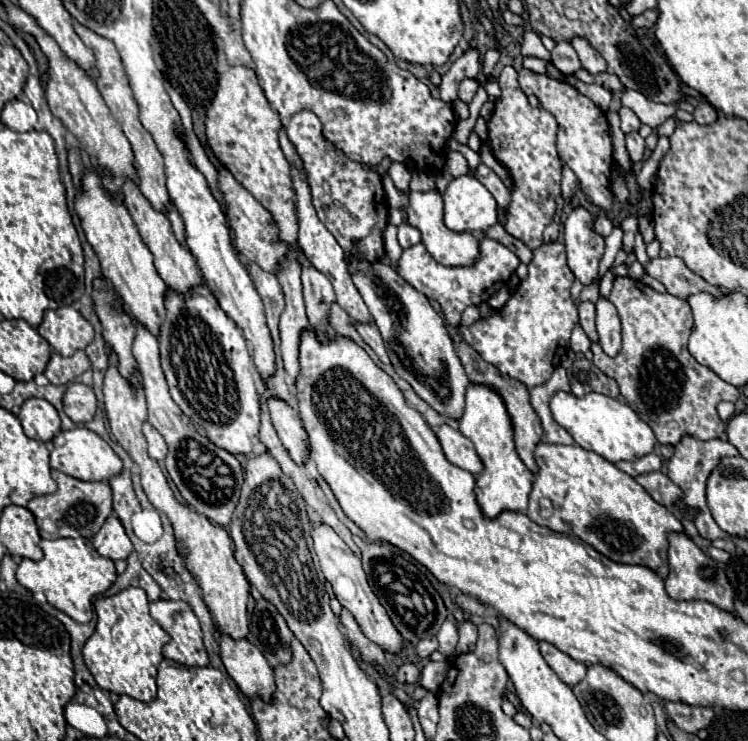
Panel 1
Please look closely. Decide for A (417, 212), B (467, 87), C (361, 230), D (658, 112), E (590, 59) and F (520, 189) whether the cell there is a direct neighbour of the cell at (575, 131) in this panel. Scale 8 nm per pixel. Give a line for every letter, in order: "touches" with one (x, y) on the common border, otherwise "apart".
A: apart
B: apart
C: apart
D: apart
E: apart
F: touches (556, 134)

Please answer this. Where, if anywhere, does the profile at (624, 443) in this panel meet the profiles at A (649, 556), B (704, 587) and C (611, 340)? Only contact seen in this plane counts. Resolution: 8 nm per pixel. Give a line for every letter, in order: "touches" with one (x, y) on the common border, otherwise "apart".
A: touches (595, 453)
B: apart
C: apart

